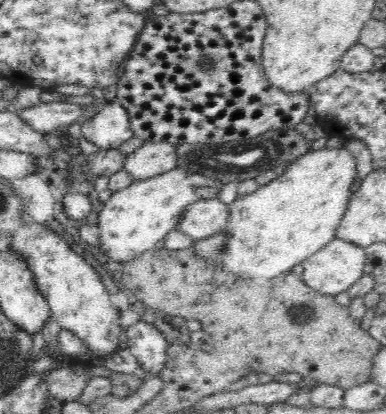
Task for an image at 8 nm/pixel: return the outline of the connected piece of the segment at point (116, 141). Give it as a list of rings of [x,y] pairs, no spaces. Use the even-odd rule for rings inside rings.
[[[117,101],[103,105],[80,125],[82,135],[99,149],[117,149],[133,137],[128,112]]]

